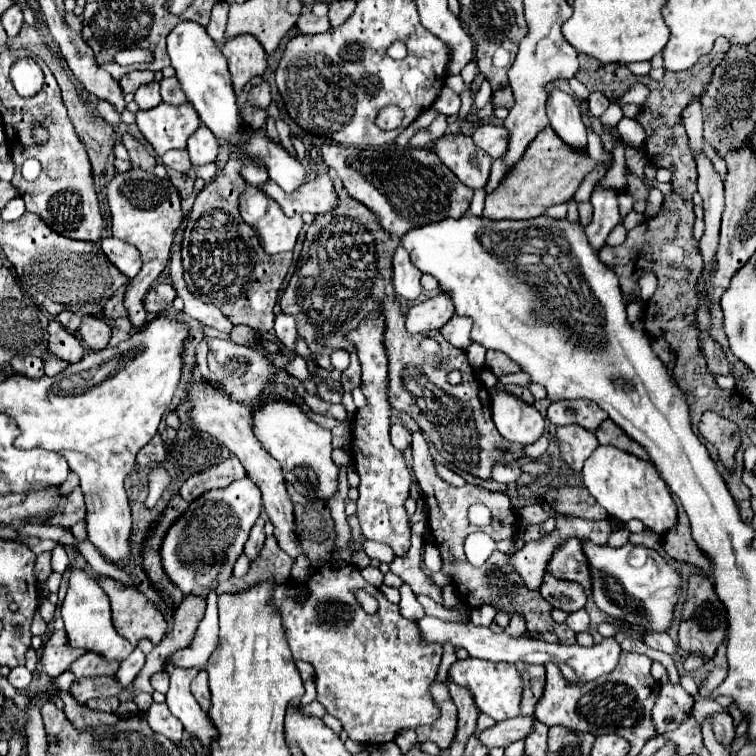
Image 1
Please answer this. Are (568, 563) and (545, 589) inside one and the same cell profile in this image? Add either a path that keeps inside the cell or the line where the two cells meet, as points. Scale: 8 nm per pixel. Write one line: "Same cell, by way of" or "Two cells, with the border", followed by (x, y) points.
Two cells, with the border (546, 572), (556, 577), (556, 579), (565, 579), (566, 581), (573, 581), (579, 583), (585, 589), (585, 592), (587, 593), (587, 600), (589, 603)

